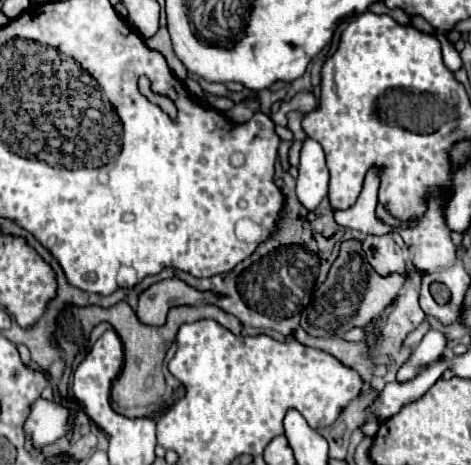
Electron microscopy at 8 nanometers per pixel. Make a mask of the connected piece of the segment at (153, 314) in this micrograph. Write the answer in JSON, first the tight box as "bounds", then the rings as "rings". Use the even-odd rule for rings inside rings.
{"bounds":[137,278,219,326],"rings":[[[169,278],[169,280],[161,280],[161,282],[149,286],[139,296],[137,316],[143,324],[163,326],[167,310],[173,306],[197,304],[197,302],[217,302],[217,300],[219,300],[217,292],[209,292],[209,290],[201,292],[201,290],[195,290],[193,286],[185,284],[179,278]]]}

